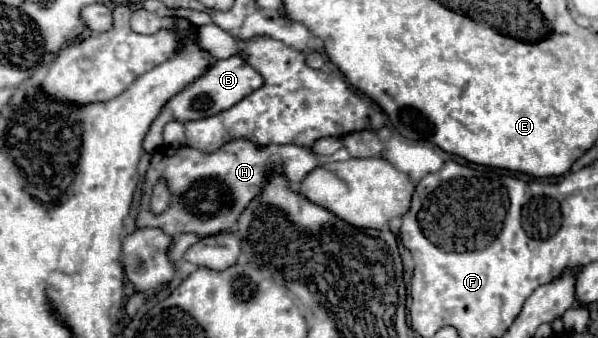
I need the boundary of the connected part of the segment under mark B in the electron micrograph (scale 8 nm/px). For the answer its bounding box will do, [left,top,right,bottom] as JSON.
[144,56,264,152]

